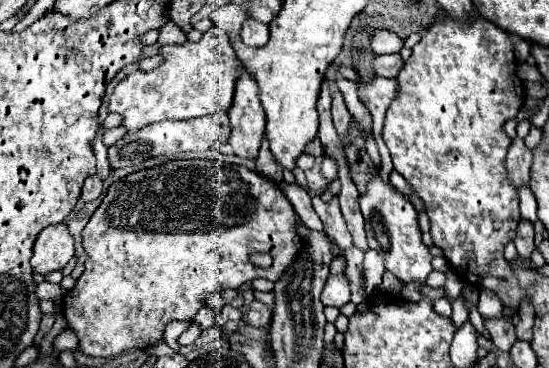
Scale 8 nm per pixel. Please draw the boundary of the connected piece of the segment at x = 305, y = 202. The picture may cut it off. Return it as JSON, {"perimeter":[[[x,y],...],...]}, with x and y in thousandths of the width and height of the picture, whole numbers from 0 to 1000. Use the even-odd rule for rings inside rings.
{"perimeter":[[[515,489],[506,505],[514,519],[519,519],[519,530],[526,535],[526,546],[534,552],[537,579],[545,584],[545,595],[548,595],[552,606],[559,606],[563,622],[581,622],[581,633],[592,633],[592,622],[588,622],[588,611],[585,611],[585,595],[581,595],[577,579],[570,573],[566,535],[563,535],[548,508],[541,508],[537,497],[523,500]]]}

